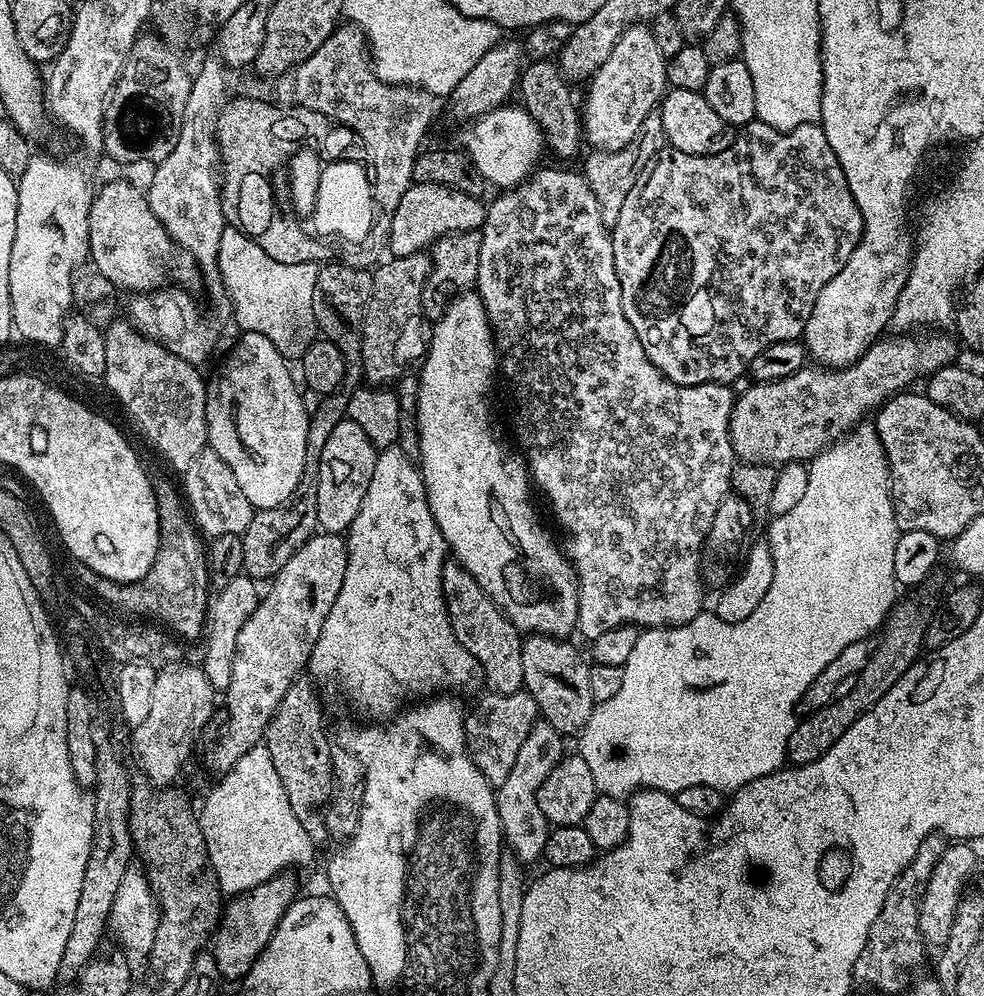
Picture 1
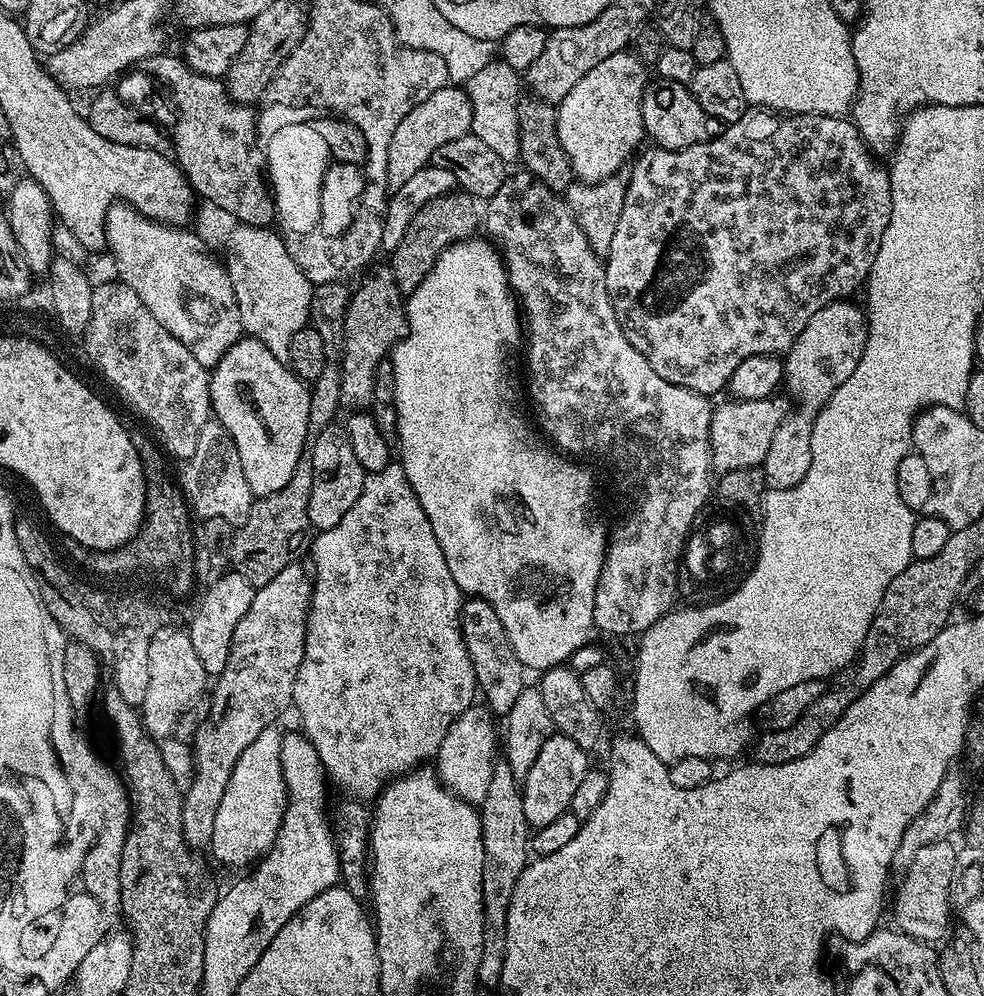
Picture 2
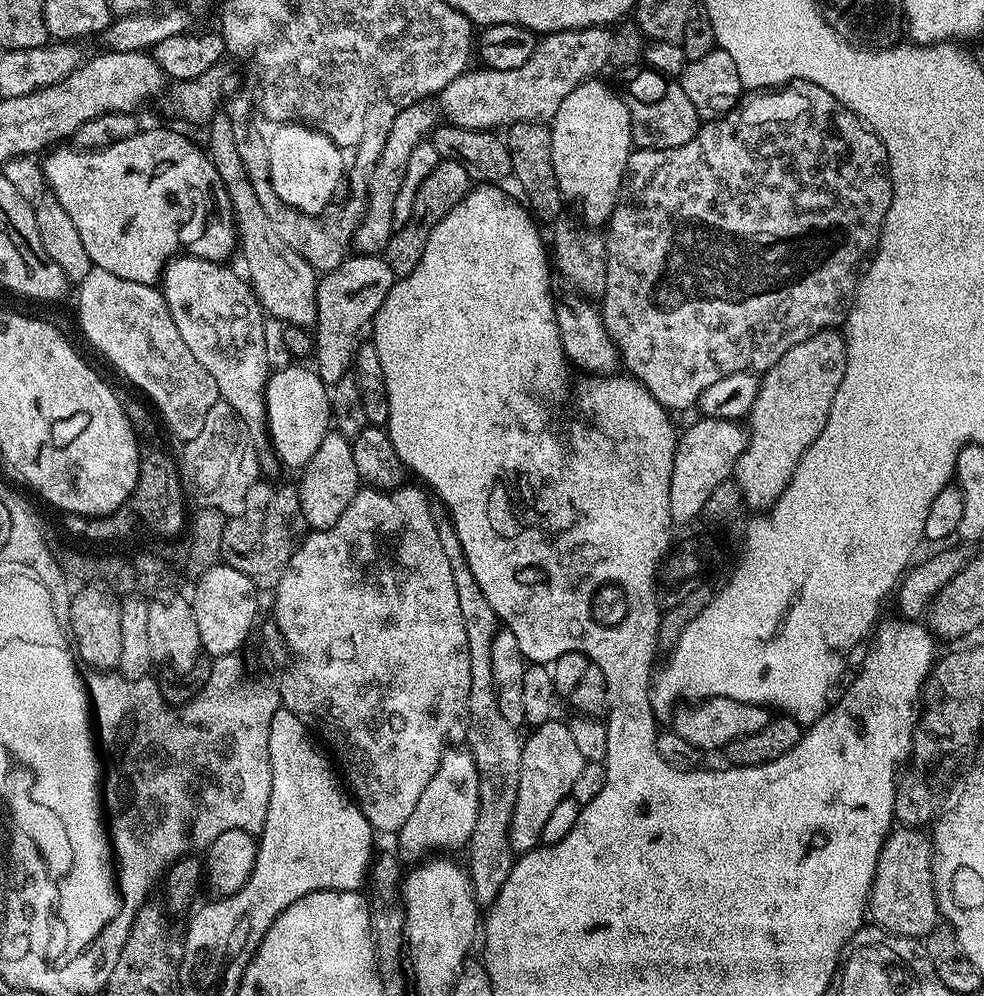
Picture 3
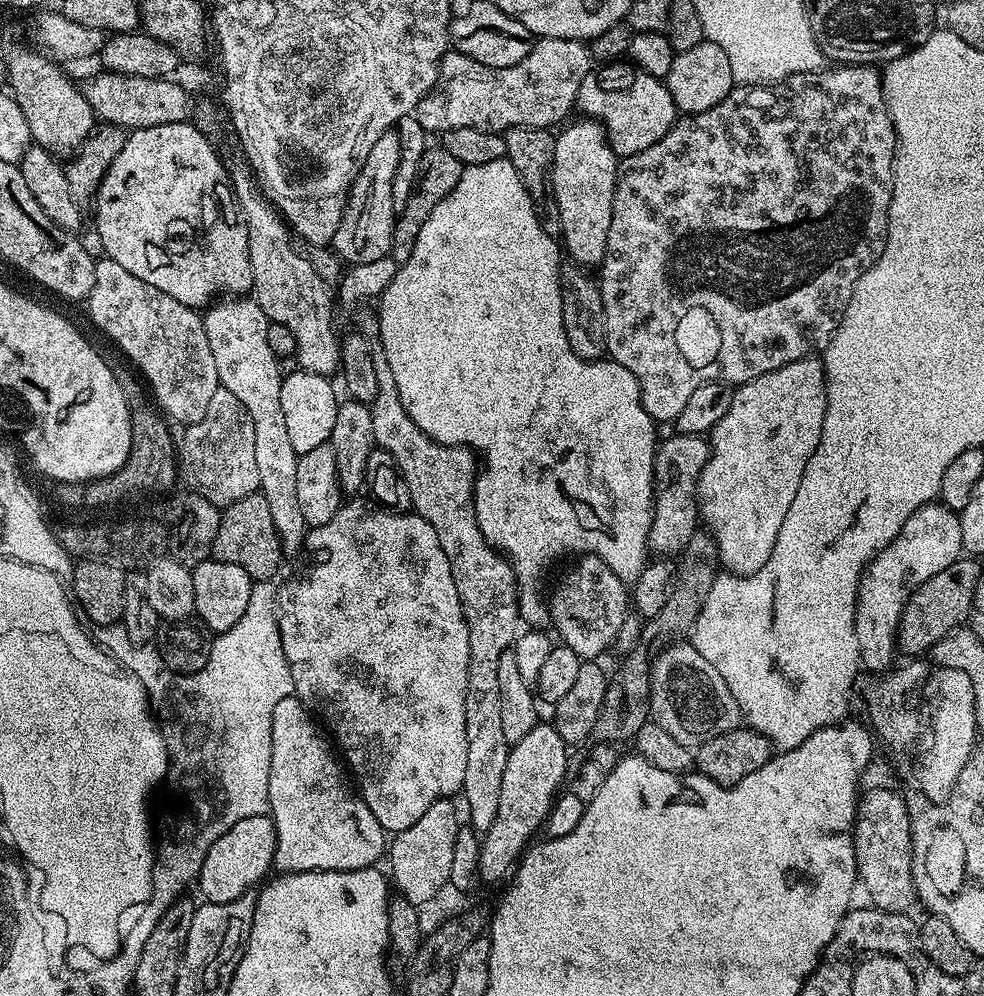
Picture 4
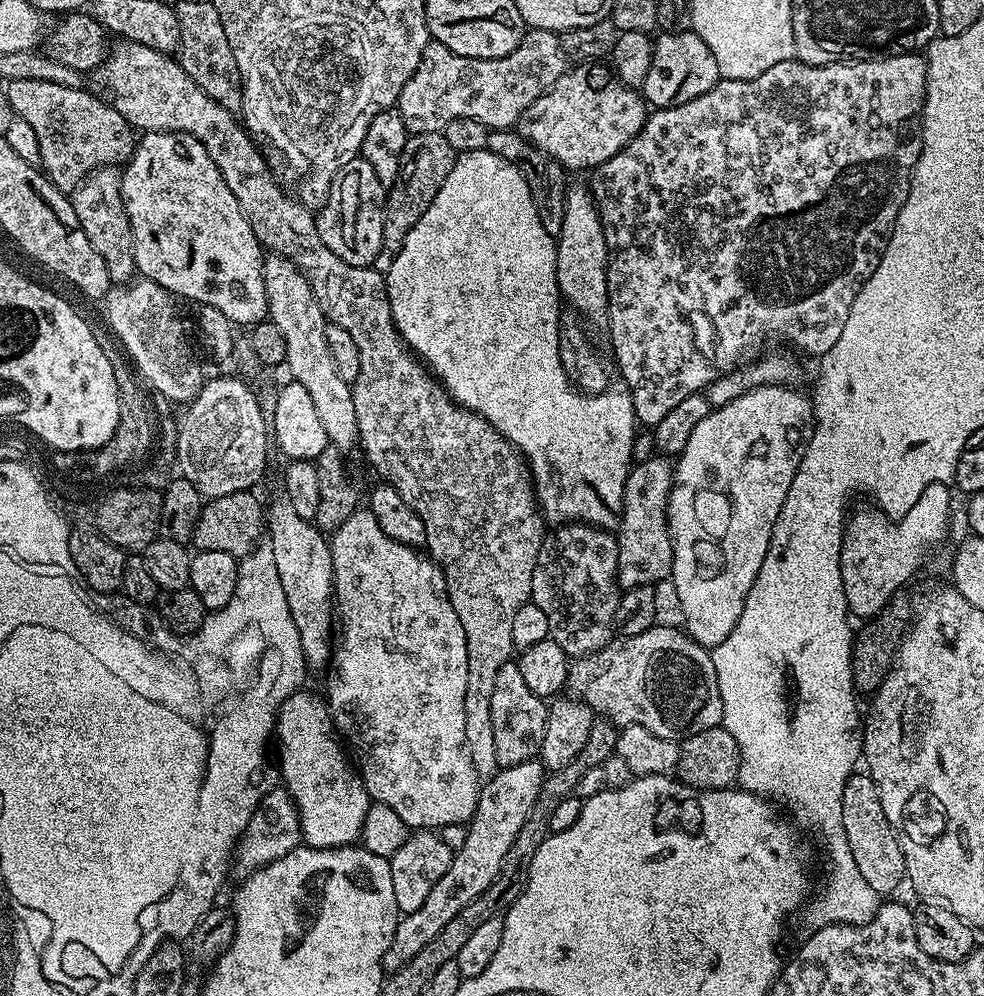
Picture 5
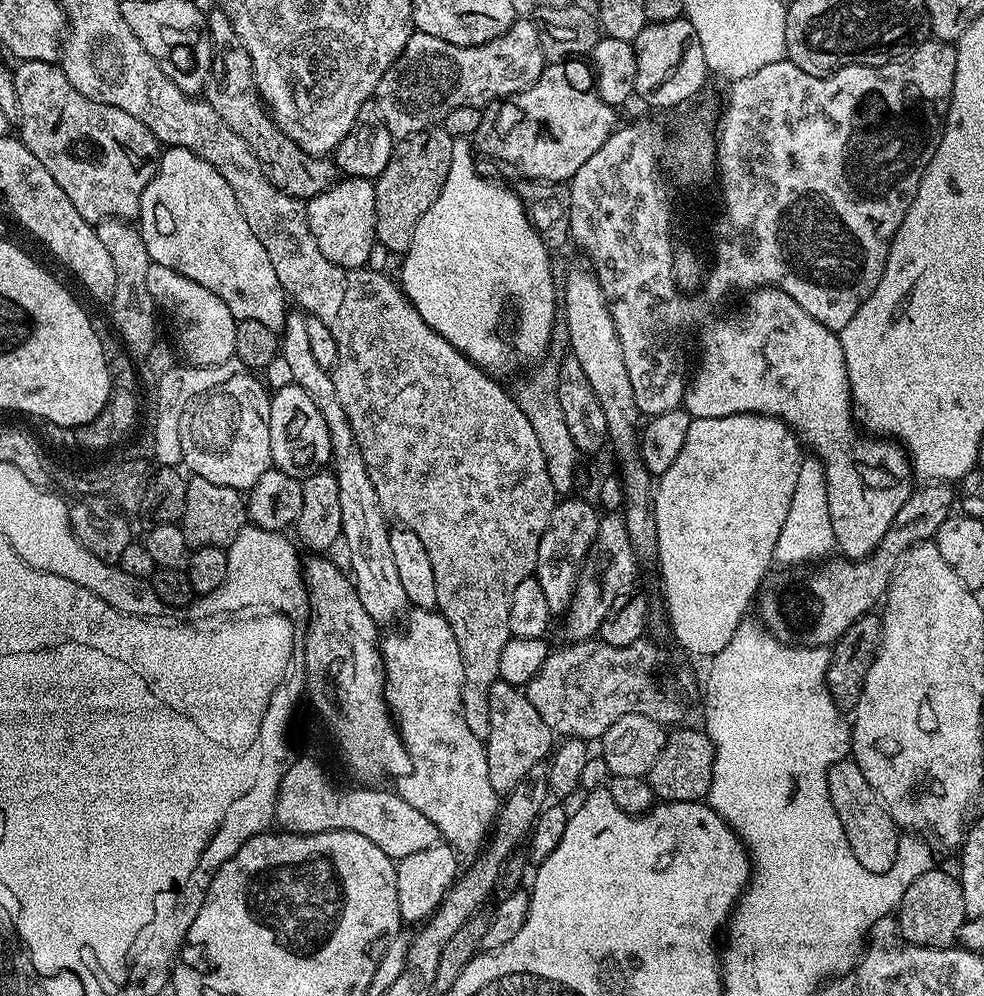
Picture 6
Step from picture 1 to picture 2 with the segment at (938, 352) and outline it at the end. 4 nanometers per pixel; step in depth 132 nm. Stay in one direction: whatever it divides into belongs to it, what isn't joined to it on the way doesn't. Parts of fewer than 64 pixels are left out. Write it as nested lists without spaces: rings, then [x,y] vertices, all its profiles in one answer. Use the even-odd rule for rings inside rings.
[[[780,394],[766,400],[725,400],[725,404],[717,403],[713,407],[710,418],[708,451],[712,454],[712,468],[723,474],[730,470],[761,467],[766,450],[770,450],[770,442],[774,442],[774,430],[778,430],[784,417],[789,415],[789,401]]]

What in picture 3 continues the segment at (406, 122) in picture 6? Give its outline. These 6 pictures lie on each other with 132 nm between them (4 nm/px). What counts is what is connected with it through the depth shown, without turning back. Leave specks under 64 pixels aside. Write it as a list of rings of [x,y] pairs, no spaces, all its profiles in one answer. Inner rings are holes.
[[[607,27],[547,33],[537,43],[530,59],[514,70],[487,66],[480,66],[477,72],[465,70],[439,92],[439,111],[447,123],[457,128],[504,130],[527,120],[551,121],[570,90],[599,77],[600,71],[609,67],[611,41],[612,32]]]

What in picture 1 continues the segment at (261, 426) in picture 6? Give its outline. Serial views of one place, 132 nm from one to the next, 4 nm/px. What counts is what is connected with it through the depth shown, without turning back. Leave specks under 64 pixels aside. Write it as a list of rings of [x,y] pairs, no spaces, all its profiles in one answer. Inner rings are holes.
[[[205,450],[190,462],[190,466],[182,473],[182,492],[186,497],[186,504],[194,512],[196,527],[205,537],[211,538],[222,534],[234,534],[240,536],[250,526],[252,504],[246,499],[246,494],[242,494],[242,489],[238,487],[238,481],[234,479],[234,474],[222,458],[211,450]]]

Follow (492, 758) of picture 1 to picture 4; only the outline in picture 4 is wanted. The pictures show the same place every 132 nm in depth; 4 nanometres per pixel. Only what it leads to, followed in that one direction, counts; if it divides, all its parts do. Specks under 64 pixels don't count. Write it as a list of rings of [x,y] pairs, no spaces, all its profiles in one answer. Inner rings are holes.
[[[445,798],[434,802],[414,826],[395,833],[391,837],[390,847],[386,852],[386,861],[392,867],[390,880],[395,891],[417,906],[424,906],[427,900],[432,900],[445,887],[449,887],[454,866],[454,842],[462,825],[456,817],[456,808],[451,799]]]

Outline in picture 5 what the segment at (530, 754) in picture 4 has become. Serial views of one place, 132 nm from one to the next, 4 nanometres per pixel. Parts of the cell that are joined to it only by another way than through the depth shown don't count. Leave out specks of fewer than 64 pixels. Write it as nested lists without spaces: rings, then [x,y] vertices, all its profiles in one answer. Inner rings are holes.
[[[539,759],[520,762],[518,766],[500,768],[496,775],[487,777],[480,789],[478,806],[466,827],[466,842],[462,848],[453,851],[450,870],[438,878],[434,890],[418,906],[418,910],[405,912],[400,917],[394,930],[394,938],[390,938],[390,946],[384,955],[384,971],[391,974],[402,970],[426,942],[431,942],[438,935],[438,930],[446,926],[457,914],[458,910],[466,910],[474,898],[478,898],[498,878],[504,860],[508,856],[510,845],[518,838],[518,830],[528,821],[534,802],[538,802],[538,794],[542,790],[542,782],[546,769]]]

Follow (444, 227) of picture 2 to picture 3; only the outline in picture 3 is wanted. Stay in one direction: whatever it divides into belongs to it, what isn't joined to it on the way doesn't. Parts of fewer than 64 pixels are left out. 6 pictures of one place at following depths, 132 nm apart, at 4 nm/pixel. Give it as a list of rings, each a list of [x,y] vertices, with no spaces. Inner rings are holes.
[[[441,160],[438,166],[434,166],[434,170],[430,170],[426,182],[418,186],[418,194],[414,194],[414,210],[410,210],[410,219],[401,228],[393,231],[390,242],[382,253],[396,278],[410,274],[410,270],[414,270],[414,266],[422,262],[422,250],[426,250],[426,242],[430,239],[434,226],[438,226],[438,222],[442,222],[442,218],[446,218],[446,214],[450,214],[450,210],[458,206],[458,202],[462,202],[469,187],[466,170],[462,170],[458,162]]]

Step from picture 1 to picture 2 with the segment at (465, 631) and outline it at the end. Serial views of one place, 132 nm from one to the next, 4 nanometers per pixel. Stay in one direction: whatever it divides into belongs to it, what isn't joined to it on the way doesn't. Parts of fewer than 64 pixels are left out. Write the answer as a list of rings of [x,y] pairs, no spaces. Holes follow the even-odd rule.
[[[468,598],[460,606],[460,629],[466,642],[466,654],[470,654],[470,662],[474,666],[476,687],[482,700],[484,696],[483,703],[497,717],[507,716],[510,710],[514,710],[514,701],[526,686],[526,669],[522,662],[518,662],[518,654],[514,654],[510,638],[506,638],[506,626],[502,626],[502,618],[498,618],[490,602]]]

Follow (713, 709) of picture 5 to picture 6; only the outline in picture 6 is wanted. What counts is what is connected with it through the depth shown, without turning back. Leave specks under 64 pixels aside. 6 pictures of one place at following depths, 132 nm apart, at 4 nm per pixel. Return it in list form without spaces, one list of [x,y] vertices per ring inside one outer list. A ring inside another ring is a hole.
[[[593,638],[591,640],[581,640],[579,642],[565,643],[565,648],[549,651],[546,662],[542,666],[542,670],[538,670],[538,674],[534,674],[534,678],[526,685],[526,691],[530,698],[530,703],[534,705],[534,710],[538,710],[538,714],[542,714],[542,722],[546,722],[546,726],[552,733],[560,738],[575,738],[578,740],[587,740],[596,742],[610,726],[626,714],[642,714],[647,718],[653,719],[654,722],[663,726],[680,726],[685,723],[684,715],[688,712],[688,707],[692,704],[692,699],[698,696],[698,680],[696,684],[696,676],[679,660],[678,657],[672,656],[668,660],[668,652],[660,644],[655,644],[651,638],[645,638],[634,642],[630,646],[610,646],[605,640]]]

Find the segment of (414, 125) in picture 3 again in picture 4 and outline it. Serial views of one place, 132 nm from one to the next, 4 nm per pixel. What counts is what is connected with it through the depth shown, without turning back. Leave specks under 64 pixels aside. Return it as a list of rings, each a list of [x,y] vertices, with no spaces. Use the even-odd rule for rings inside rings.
[[[389,130],[374,142],[366,162],[358,170],[352,187],[348,189],[348,200],[345,202],[342,222],[330,245],[331,251],[340,257],[345,265],[377,261],[392,251],[394,226],[398,213],[394,210],[394,174],[398,174],[398,134]]]

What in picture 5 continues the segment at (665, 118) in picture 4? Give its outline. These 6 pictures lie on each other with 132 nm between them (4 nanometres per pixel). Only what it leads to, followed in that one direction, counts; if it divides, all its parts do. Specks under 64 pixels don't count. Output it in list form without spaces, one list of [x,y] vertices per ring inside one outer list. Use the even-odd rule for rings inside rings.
[[[580,62],[577,65],[577,68],[569,67],[564,71],[558,78],[558,82],[554,82],[554,86],[550,86],[548,92],[542,93],[520,115],[514,128],[535,148],[550,154],[550,158],[558,161],[564,169],[588,168],[587,170],[595,170],[602,162],[614,158],[614,154],[618,154],[618,150],[625,148],[639,134],[650,112],[646,107],[643,95],[637,89],[625,86],[607,63]]]

